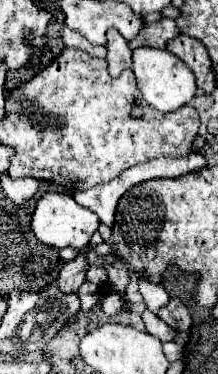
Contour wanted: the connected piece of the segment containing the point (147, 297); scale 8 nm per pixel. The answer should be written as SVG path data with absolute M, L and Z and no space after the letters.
M138 282L138 286L140 286L140 294L144 296L144 302L146 302L148 310L154 312L154 314L158 314L158 310L166 306L166 300L170 300L168 292L158 284L152 286L150 282Z

